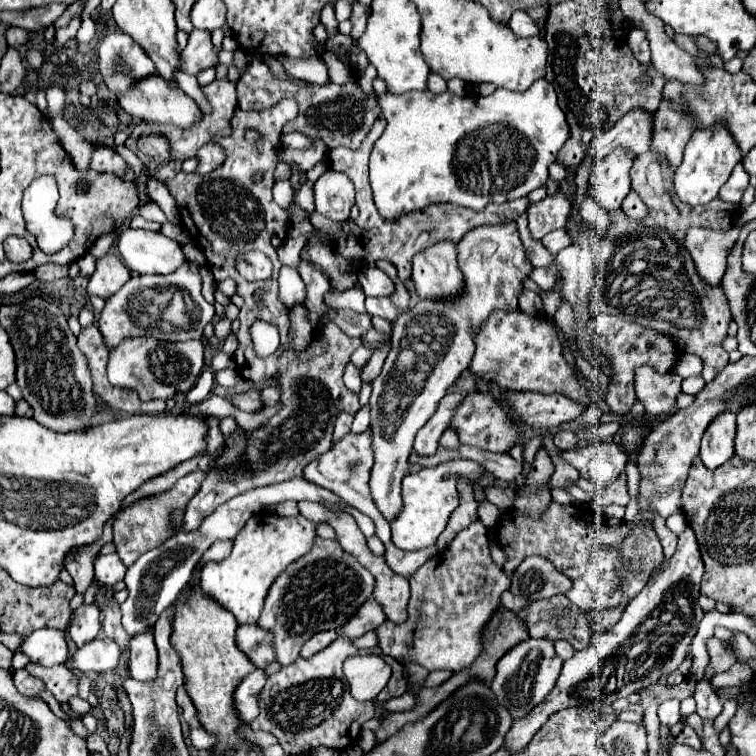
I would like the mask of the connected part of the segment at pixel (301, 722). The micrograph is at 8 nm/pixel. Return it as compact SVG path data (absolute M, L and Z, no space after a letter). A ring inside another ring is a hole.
M337 637L311 659L299 657L295 663L281 667L275 675L267 677L263 691L259 693L259 715L249 727L275 735L287 755L305 755L315 747L345 749L347 745L353 745L363 721L371 717L383 719L387 715L375 711L373 701L361 703L349 695L349 685L345 685L343 677L343 661L357 653L351 639ZM337 681L341 683L341 691Z

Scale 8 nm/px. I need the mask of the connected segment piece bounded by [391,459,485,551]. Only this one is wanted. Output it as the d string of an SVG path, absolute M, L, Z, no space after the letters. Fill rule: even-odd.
M453 459L451 463L441 463L441 467L435 469L421 469L415 475L405 475L401 483L401 497L403 497L403 507L399 515L391 521L391 541L395 547L403 551L417 551L423 547L433 545L439 535L443 533L449 515L457 509L459 505L459 493L457 493L457 477L465 475L471 481L475 481L485 469L473 461L467 459Z

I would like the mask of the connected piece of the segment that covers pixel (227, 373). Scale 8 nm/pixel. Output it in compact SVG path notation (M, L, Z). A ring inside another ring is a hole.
M223 369L223 371L217 371L215 373L215 383L217 385L227 385L227 387L231 387L233 383L239 383L241 381L241 377L239 377L239 373L237 373L237 369Z

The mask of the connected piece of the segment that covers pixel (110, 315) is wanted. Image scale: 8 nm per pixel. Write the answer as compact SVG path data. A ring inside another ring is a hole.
M185 259L171 275L133 275L117 293L113 293L99 315L97 327L107 349L117 347L127 337L155 337L159 341L201 339L205 325L213 319L215 309L201 293L199 263Z

